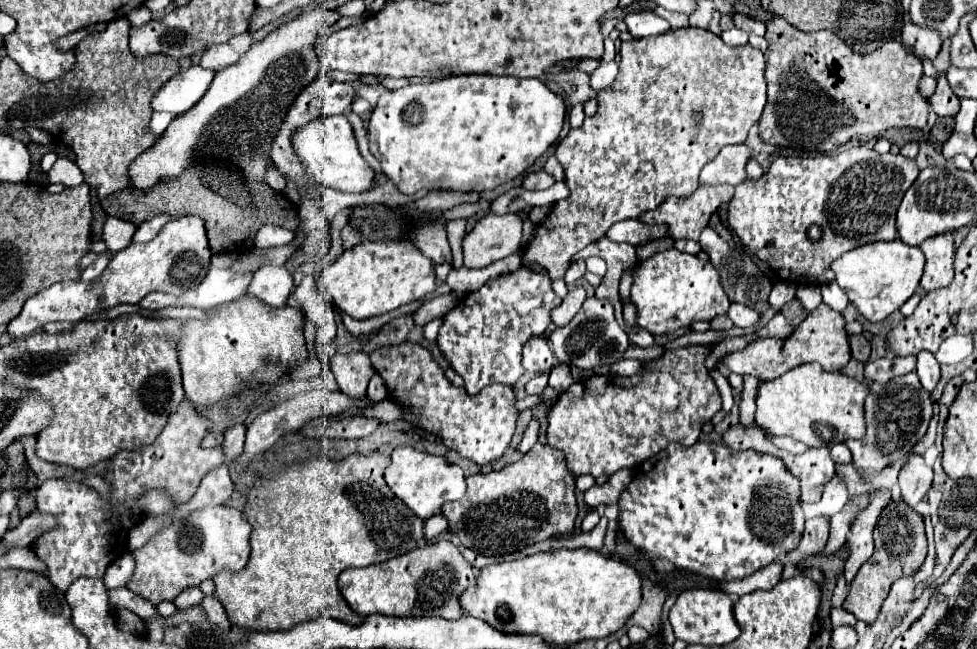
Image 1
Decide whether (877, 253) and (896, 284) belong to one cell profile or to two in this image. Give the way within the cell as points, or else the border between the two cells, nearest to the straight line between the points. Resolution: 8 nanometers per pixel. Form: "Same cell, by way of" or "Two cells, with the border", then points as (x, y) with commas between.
Same cell, by way of (887, 269)

